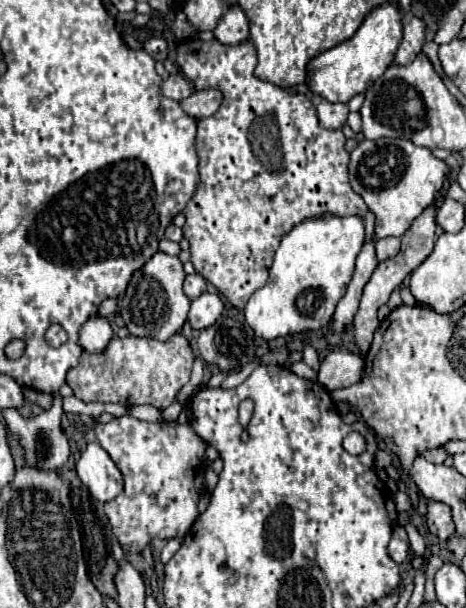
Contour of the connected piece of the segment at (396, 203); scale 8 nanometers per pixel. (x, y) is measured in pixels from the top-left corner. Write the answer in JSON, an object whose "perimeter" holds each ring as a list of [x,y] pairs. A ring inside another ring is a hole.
{"perimeter":[[[363,139],[349,161],[351,187],[365,199],[375,213],[375,237],[401,237],[411,223],[435,203],[447,177],[447,163],[437,159],[431,149],[419,147],[409,139]]]}

